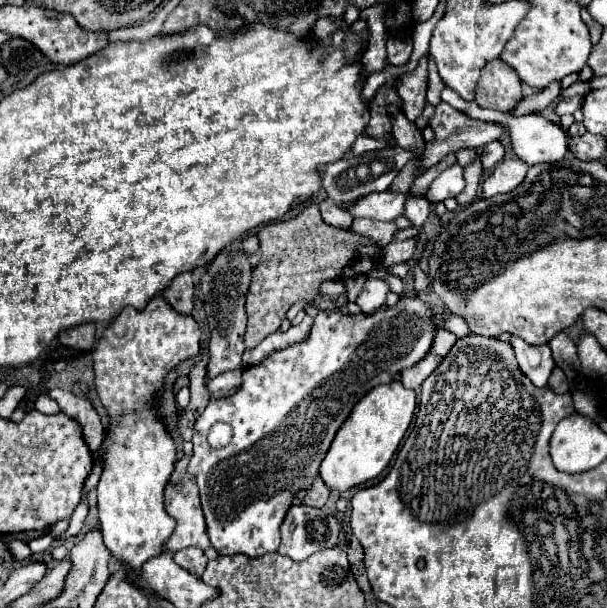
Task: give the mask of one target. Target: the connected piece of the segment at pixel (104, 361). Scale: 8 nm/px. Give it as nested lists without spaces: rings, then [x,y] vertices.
[[[153,296],[143,310],[125,308],[111,322],[111,326],[103,332],[95,352],[93,352],[93,368],[95,368],[95,386],[107,414],[111,418],[109,438],[103,442],[103,474],[97,484],[97,508],[99,508],[99,524],[103,542],[109,552],[121,562],[127,564],[135,574],[141,572],[141,566],[165,552],[165,542],[171,538],[175,530],[175,520],[165,512],[163,492],[167,480],[175,466],[175,444],[165,432],[165,426],[159,414],[153,408],[155,394],[161,390],[163,378],[177,368],[185,360],[197,360],[201,356],[201,330],[193,316],[177,314],[163,296]]]

